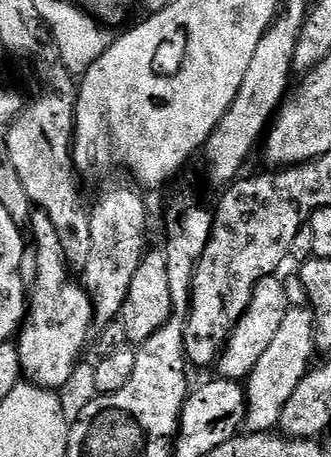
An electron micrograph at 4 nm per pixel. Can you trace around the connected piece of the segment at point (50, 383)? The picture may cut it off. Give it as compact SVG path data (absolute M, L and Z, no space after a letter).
M32 212L30 232L35 236L35 290L30 290L27 312L17 334L21 371L23 377L37 387L59 391L74 375L83 348L88 348L94 313L86 289L78 280L71 281L73 273L49 215Z

